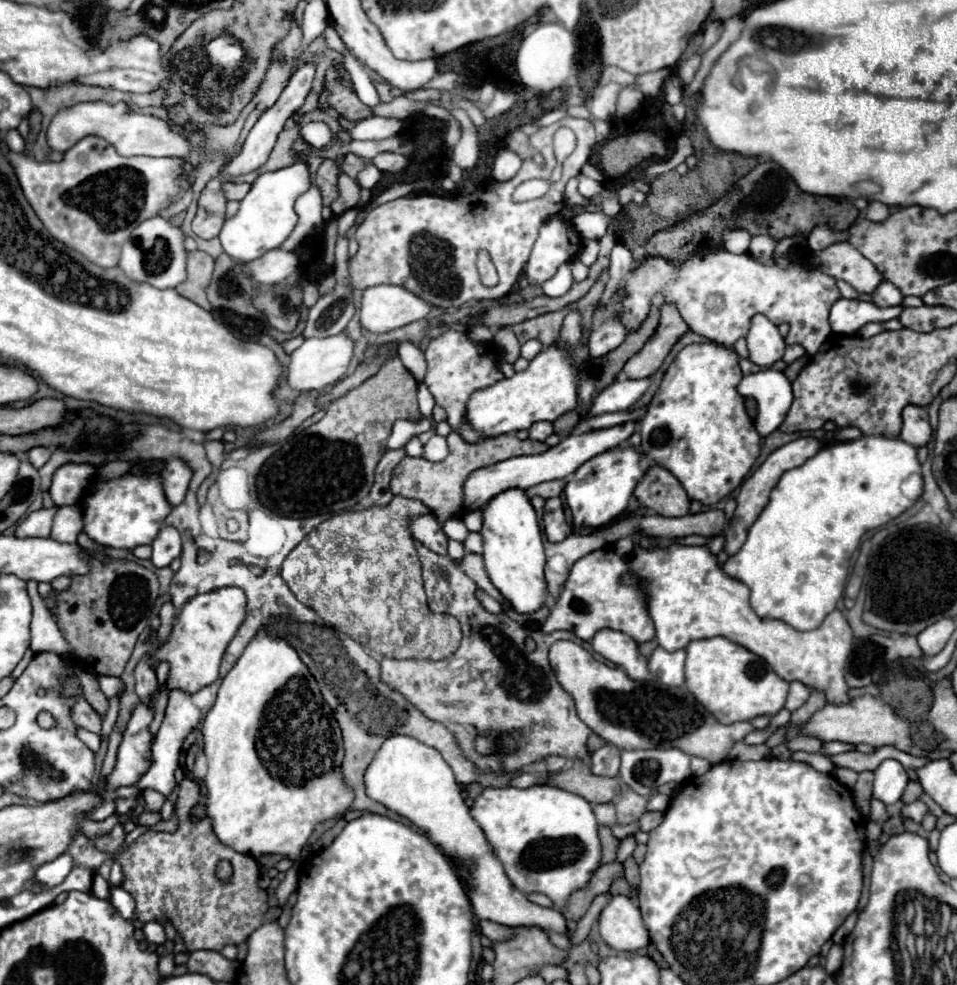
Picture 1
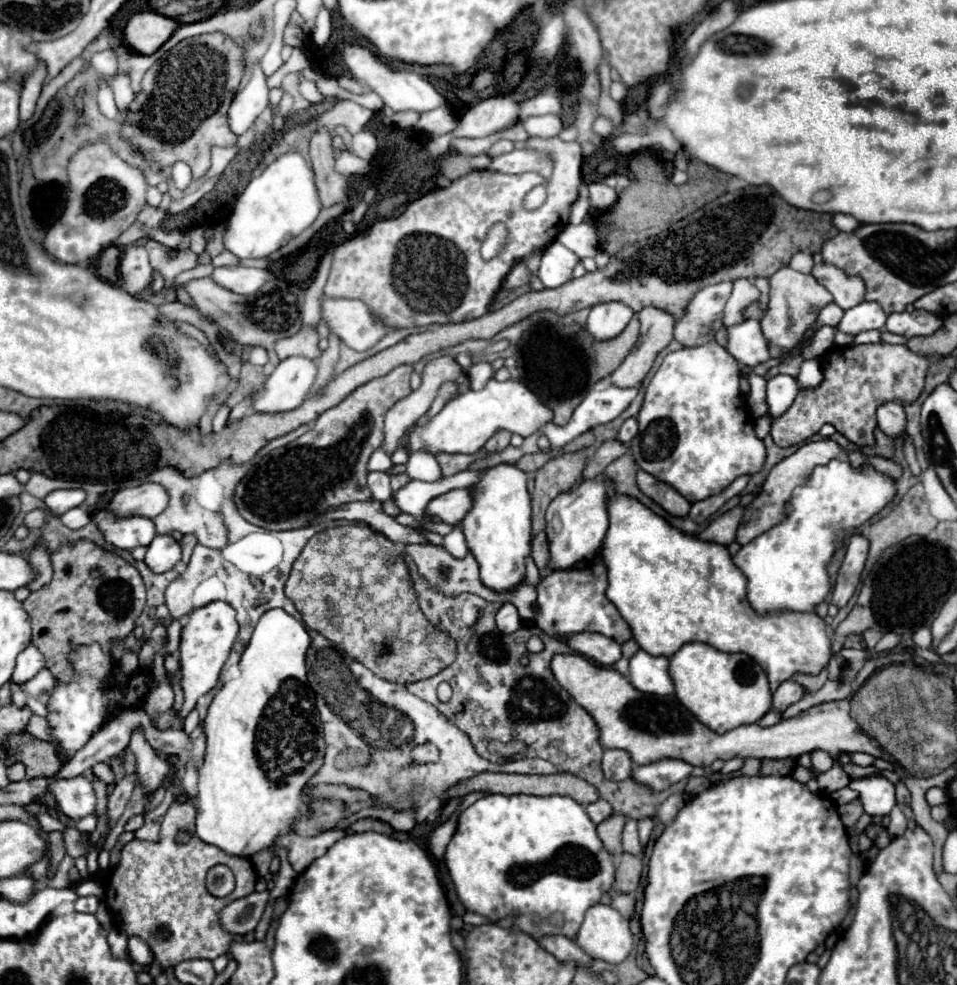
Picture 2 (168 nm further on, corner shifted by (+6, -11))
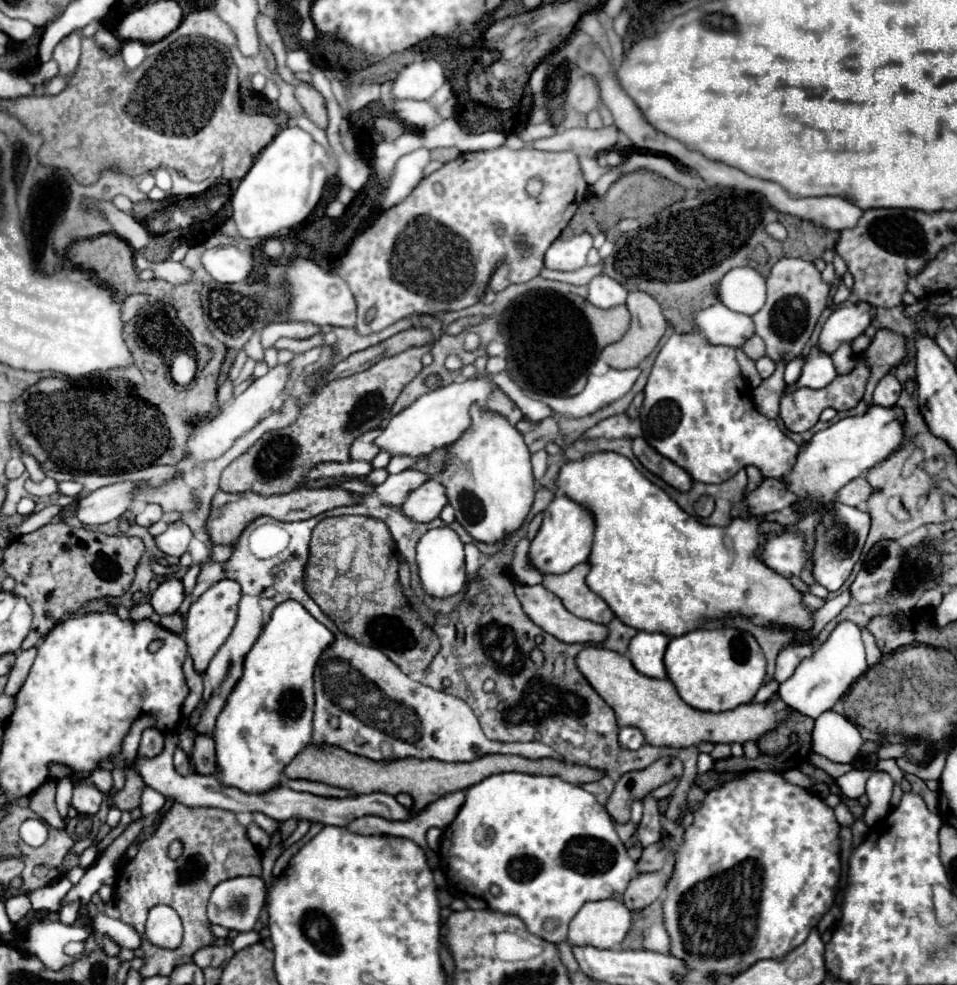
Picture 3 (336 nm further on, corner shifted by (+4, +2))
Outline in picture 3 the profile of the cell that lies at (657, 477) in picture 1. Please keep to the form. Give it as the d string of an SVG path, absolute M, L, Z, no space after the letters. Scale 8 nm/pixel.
M633 438L633 452L637 456L637 460L653 474L657 474L659 478L663 478L667 484L675 486L681 492L687 492L691 488L691 476L687 472L683 472L683 468L679 468L675 462L667 460L665 456L661 456L659 452L655 452L655 448L651 448L643 438Z

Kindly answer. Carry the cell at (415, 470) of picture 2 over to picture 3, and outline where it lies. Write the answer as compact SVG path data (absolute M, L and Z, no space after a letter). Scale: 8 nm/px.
M397 456L397 458L391 458L391 462L387 464L385 470L387 470L389 474L399 474L399 472L411 468L413 464L415 464L415 458L409 458L409 456Z

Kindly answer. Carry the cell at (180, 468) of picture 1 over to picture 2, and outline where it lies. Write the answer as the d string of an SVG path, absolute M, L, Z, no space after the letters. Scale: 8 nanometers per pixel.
M143 483L137 487L121 489L109 503L109 511L115 515L143 515L157 517L169 505L169 493L159 483Z

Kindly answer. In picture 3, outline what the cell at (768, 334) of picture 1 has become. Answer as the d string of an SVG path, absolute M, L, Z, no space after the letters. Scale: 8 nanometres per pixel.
M721 302L697 310L693 314L693 326L709 344L723 344L733 348L739 348L755 334L751 316L733 312Z

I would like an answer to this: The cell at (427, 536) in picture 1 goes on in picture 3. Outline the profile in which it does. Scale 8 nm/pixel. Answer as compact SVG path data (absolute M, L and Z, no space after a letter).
M299 488L295 492L283 494L283 496L259 496L255 492L217 492L211 502L211 512L207 520L207 532L213 544L233 544L239 540L241 532L259 516L271 516L275 520L293 522L293 520L307 520L321 512L327 512L337 506L349 506L355 504L355 494L345 490L331 490L331 488Z

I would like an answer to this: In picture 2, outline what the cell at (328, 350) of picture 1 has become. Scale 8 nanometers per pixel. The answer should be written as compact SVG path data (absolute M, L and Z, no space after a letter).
M289 357L283 359L257 393L253 409L257 413L279 413L299 407L313 389L317 379L317 359Z

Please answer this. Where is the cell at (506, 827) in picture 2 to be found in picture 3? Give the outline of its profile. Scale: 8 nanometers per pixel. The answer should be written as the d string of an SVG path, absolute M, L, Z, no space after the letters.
M503 772L503 774L493 774L489 778L485 778L483 782L471 786L465 790L465 802L457 814L457 818L443 830L443 838L439 844L439 856L443 860L443 864L447 866L449 872L447 878L453 886L457 886L463 894L481 898L489 904L491 910L503 912L503 914L513 914L519 916L525 926L529 928L531 934L547 940L547 942L563 942L567 940L567 928L571 918L579 912L579 908L589 902L589 900L607 900L607 898L615 898L617 894L623 894L625 888L629 886L629 882L639 876L637 868L635 868L635 860L629 858L625 844L619 840L615 826L611 822L611 816L607 814L607 810L595 800L595 796L591 796L589 792L585 792L581 786L565 782L561 778L553 778L553 776L531 776L531 774L521 774L521 772Z

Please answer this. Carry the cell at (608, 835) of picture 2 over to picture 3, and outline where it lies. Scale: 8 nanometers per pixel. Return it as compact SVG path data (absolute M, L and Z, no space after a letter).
M665 756L663 760L655 760L655 764L651 764L651 768L643 768L639 772L627 772L623 774L617 784L613 794L609 796L607 802L607 812L613 820L617 820L619 824L629 822L629 814L631 814L631 804L635 800L643 800L651 790L659 788L661 784L669 782L675 776L683 774L683 764L679 758L671 758Z

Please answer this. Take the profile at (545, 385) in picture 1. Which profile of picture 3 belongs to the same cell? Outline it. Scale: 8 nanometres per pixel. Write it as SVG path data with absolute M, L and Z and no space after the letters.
M471 378L471 380L461 380L449 386L431 390L419 396L411 406L407 406L399 414L395 414L387 422L387 426L381 430L381 434L375 438L373 444L391 456L411 456L411 458L427 456L433 450L455 442L471 426L469 408L473 404L479 404L481 408L485 408L493 388L495 386L483 378Z

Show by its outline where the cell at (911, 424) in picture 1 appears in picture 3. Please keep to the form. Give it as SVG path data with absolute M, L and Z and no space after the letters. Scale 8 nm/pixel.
M885 374L875 388L875 404L893 406L901 394L901 384L893 374Z

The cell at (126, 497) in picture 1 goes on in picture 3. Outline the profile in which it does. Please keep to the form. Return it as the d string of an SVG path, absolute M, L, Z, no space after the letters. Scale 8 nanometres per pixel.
M147 504L147 506L137 514L135 522L141 524L141 526L151 526L151 524L155 524L161 516L163 516L163 510L161 510L159 504Z

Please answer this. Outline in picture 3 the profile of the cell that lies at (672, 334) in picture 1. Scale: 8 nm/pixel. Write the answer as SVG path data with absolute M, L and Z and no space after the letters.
M629 292L627 308L629 308L629 314L631 314L629 330L623 334L623 338L619 342L609 344L601 352L601 360L605 360L611 368L617 368L617 370L639 366L641 360L645 360L653 352L653 348L657 346L657 342L661 340L661 336L667 330L667 320L665 320L661 308L659 308L659 304L647 292Z

